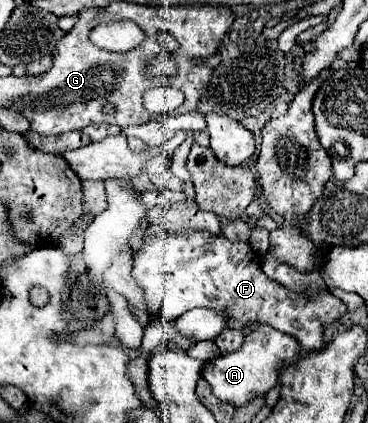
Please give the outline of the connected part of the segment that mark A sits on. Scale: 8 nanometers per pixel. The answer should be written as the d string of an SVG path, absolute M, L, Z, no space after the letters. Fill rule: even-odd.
M256 325L254 329L244 329L244 341L238 351L230 355L218 355L204 363L202 377L212 385L212 393L218 399L242 407L250 403L254 397L266 395L278 383L280 369L284 365L290 365L292 361L298 361L300 353L302 347L294 337L270 325Z

